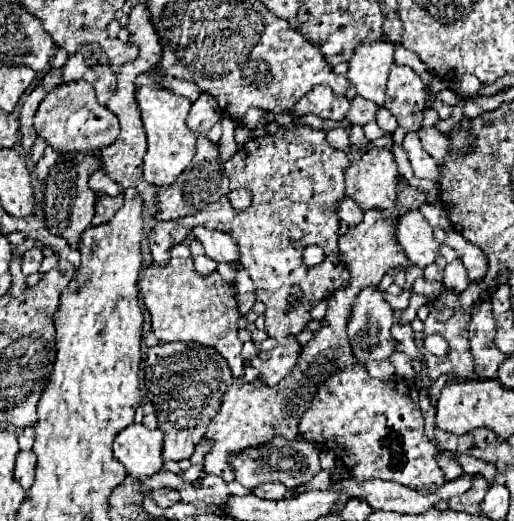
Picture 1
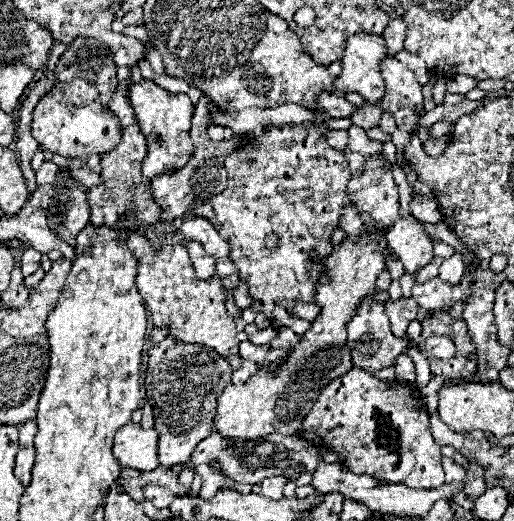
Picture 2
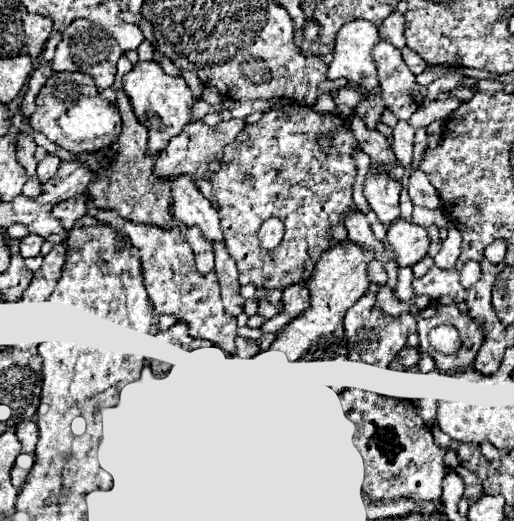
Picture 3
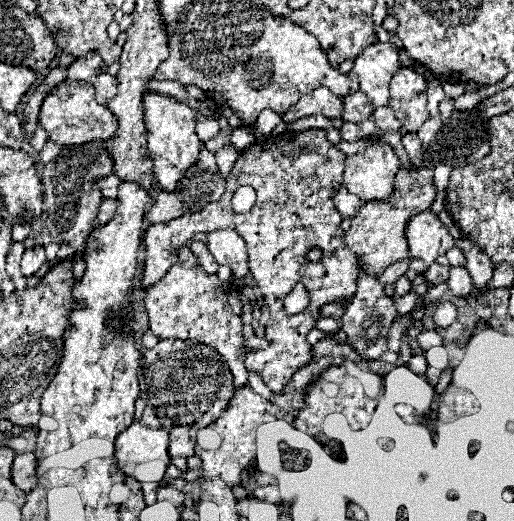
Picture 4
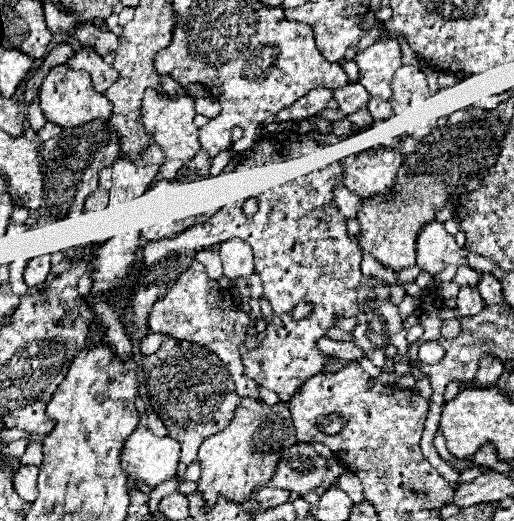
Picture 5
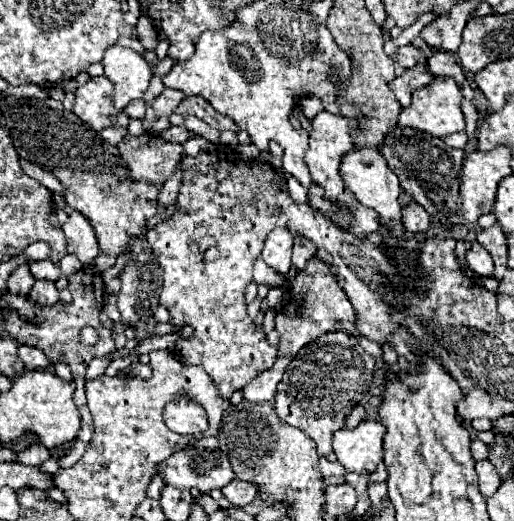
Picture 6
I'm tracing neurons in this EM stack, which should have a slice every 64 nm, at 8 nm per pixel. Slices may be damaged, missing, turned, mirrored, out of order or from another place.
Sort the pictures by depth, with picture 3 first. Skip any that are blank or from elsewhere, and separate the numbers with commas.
3, 2, 1, 4, 5, 6

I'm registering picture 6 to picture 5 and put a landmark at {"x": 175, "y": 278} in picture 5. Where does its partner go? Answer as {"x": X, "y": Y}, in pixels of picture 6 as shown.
{"x": 341, "y": 270}

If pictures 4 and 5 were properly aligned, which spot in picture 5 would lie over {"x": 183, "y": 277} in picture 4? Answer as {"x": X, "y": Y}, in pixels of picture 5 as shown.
{"x": 185, "y": 284}

